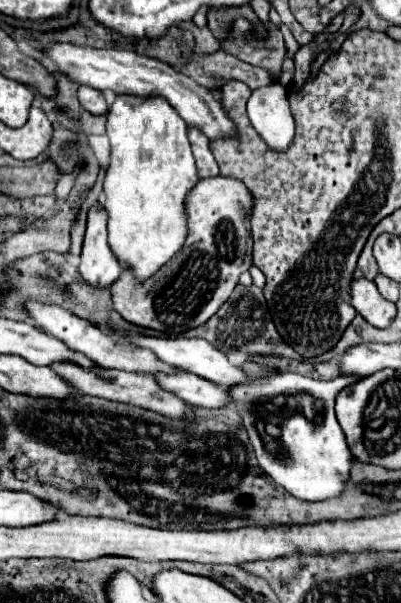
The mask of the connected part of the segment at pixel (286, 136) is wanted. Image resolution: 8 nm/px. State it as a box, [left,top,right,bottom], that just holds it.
[248,82,294,152]

